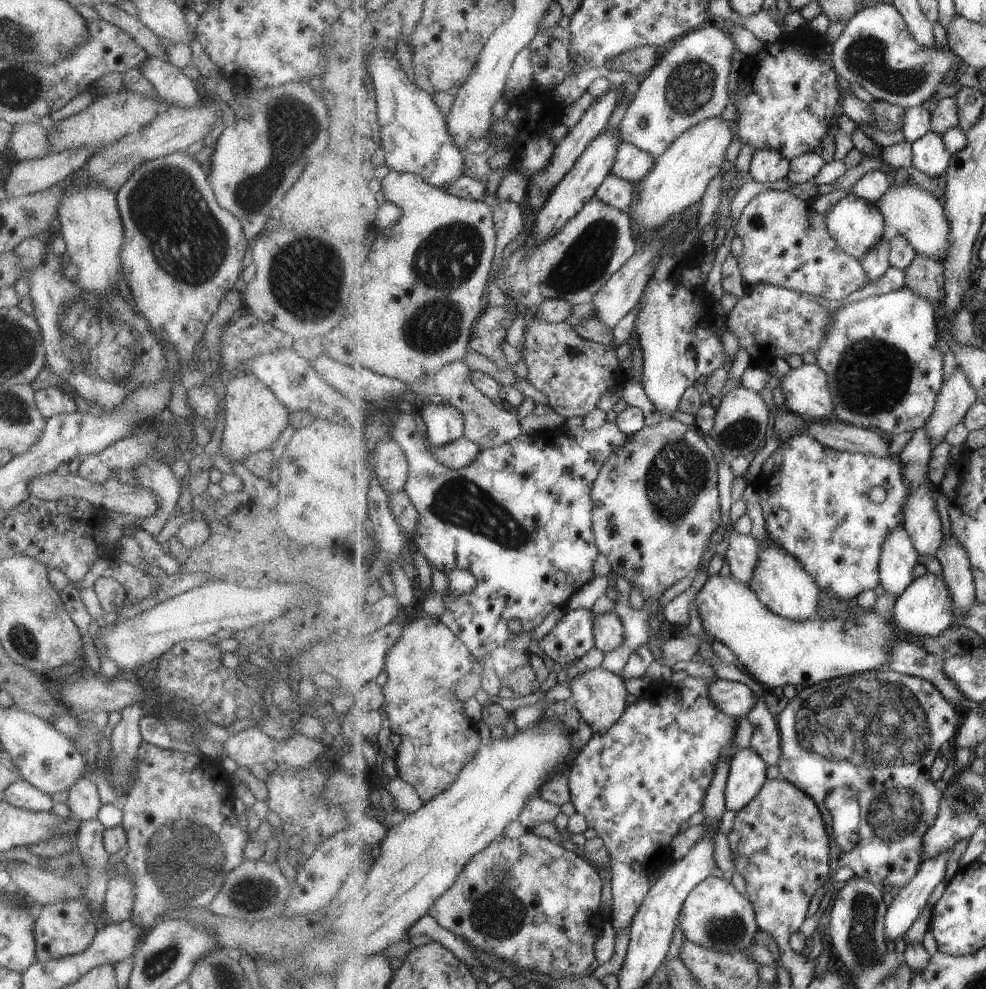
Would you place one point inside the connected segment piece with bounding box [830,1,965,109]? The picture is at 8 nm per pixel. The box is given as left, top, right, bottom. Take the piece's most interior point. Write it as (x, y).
(876, 50)

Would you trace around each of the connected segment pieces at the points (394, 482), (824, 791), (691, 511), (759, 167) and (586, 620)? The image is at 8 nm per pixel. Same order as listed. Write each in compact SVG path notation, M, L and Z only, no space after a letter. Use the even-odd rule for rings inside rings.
M395 439L379 442L372 458L375 475L389 494L397 494L406 488L410 466L405 450Z
M895 671L862 672L861 675L834 678L804 688L805 690L801 690L797 696L789 700L778 717L782 736L782 755L778 764L779 778L789 780L817 801L817 808L825 818L827 834L831 840L829 864L834 870L848 866L855 871L855 876L866 881L881 886L889 883L890 886L905 888L907 884L913 882L913 878L921 870L925 834L931 830L937 816L940 815L940 802L944 791L935 786L932 773L940 752L952 745L960 731L963 723L962 711L949 699L943 698L943 693L937 690L932 681ZM839 786L855 786L860 789L860 837L859 844L851 852L845 852L837 844L833 835L832 815L825 806L828 794Z
M665 417L657 426L645 426L628 437L627 444L613 452L594 482L593 526L600 552L609 558L612 570L639 588L644 600L651 602L701 566L711 536L721 528L719 462L698 428L673 417Z
M773 148L757 149L750 162L749 178L756 182L777 182L788 178L792 164L788 157Z
M567 609L539 642L540 649L560 665L583 658L596 647L595 616L591 610Z

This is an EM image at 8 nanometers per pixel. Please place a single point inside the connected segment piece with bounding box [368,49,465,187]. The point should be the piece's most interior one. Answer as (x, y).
(415, 137)

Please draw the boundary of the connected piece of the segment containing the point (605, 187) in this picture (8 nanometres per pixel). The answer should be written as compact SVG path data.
M610 174L599 187L597 195L605 204L611 204L613 208L619 208L619 210L629 213L631 205L636 199L637 188L638 184Z

